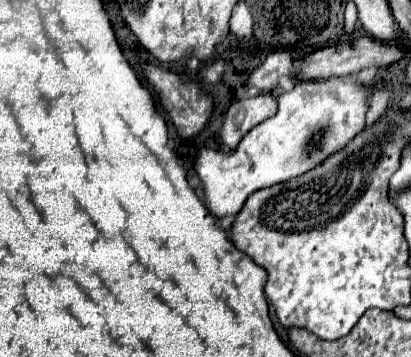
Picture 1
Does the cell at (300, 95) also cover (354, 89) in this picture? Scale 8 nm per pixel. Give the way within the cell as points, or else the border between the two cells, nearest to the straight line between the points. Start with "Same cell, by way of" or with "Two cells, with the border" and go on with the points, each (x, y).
Same cell, by way of (327, 87)

